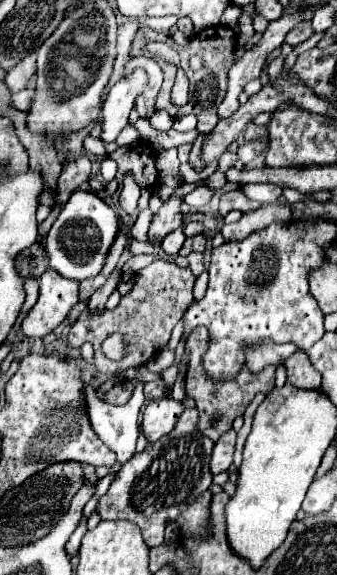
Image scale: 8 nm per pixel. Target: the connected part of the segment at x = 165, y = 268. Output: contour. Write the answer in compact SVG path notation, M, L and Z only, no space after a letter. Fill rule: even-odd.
M154 261L152 265L148 265L136 273L132 291L126 297L122 297L122 301L118 303L116 309L112 309L112 311L102 309L102 311L94 311L94 313L82 311L78 321L72 325L72 329L68 333L68 343L72 347L80 347L84 341L90 341L94 345L94 365L102 373L112 375L112 373L120 373L128 367L140 367L146 361L150 361L154 357L154 353L158 353L168 343L174 325L180 321L182 313L186 313L186 309L190 307L192 287L194 287L194 275L188 267L180 269L174 263ZM112 333L122 333L126 337L126 341L132 343L128 347L126 357L118 363L106 359L106 355L100 349L102 341Z

